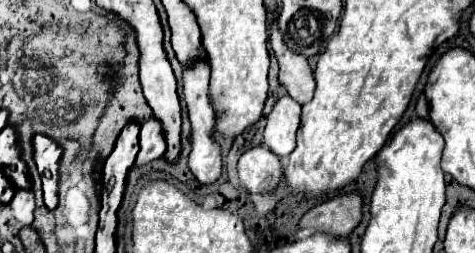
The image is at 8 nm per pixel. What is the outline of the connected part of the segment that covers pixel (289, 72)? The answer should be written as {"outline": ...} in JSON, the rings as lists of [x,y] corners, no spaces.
{"outline":[[[273,24],[273,28],[271,28],[271,48],[273,48],[275,58],[279,62],[279,84],[285,86],[289,96],[295,98],[299,104],[309,102],[315,92],[313,70],[309,68],[305,58],[291,52],[283,44],[283,38],[281,38],[281,32],[277,30],[277,24]]]}

